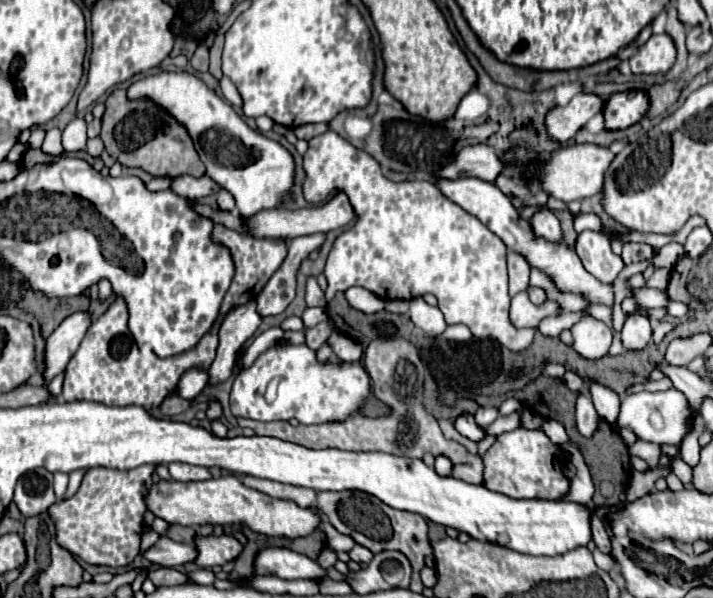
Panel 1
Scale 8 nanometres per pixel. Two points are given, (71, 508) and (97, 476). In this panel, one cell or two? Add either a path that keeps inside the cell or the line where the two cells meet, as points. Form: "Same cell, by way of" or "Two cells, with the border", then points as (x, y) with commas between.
Same cell, by way of (76, 507)

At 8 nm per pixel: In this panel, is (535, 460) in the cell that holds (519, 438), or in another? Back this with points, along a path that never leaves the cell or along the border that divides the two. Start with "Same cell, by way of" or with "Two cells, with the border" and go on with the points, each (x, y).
Same cell, by way of (520, 452)

